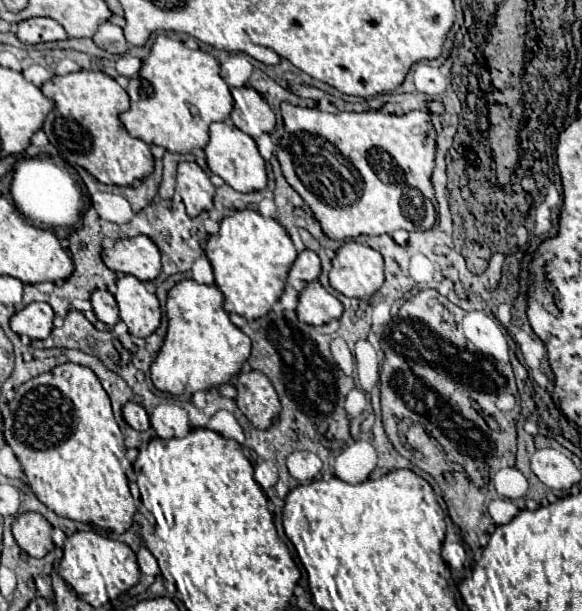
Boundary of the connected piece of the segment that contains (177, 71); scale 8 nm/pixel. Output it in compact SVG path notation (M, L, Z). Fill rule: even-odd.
M162 34L157 35L139 75L129 81L127 93L131 97L131 109L121 113L121 123L129 135L171 153L203 149L209 141L209 125L227 119L233 111L233 97L219 75L217 59Z

